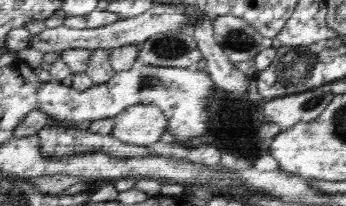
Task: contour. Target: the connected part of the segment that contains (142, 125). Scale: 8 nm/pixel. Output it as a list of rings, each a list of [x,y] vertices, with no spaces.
[[[134,104],[113,117],[111,134],[124,143],[150,145],[174,125],[156,104]]]

